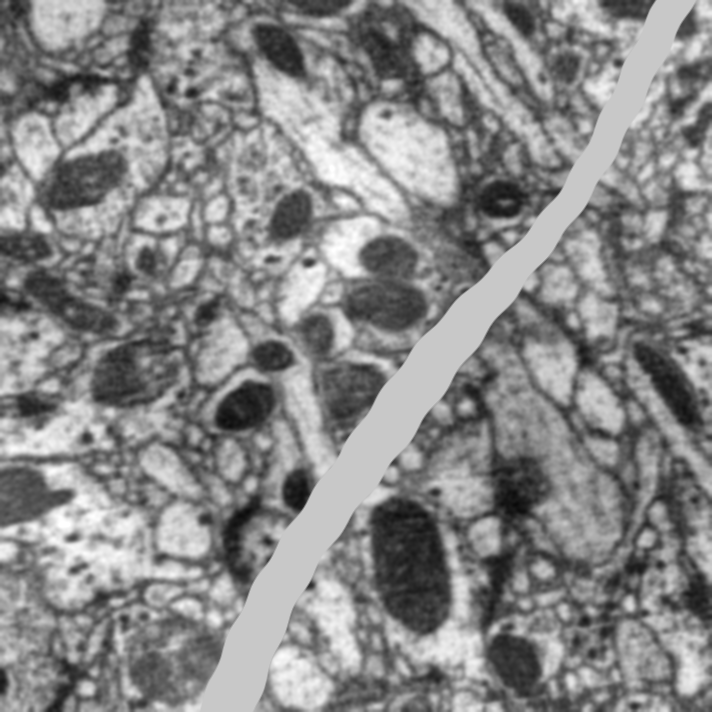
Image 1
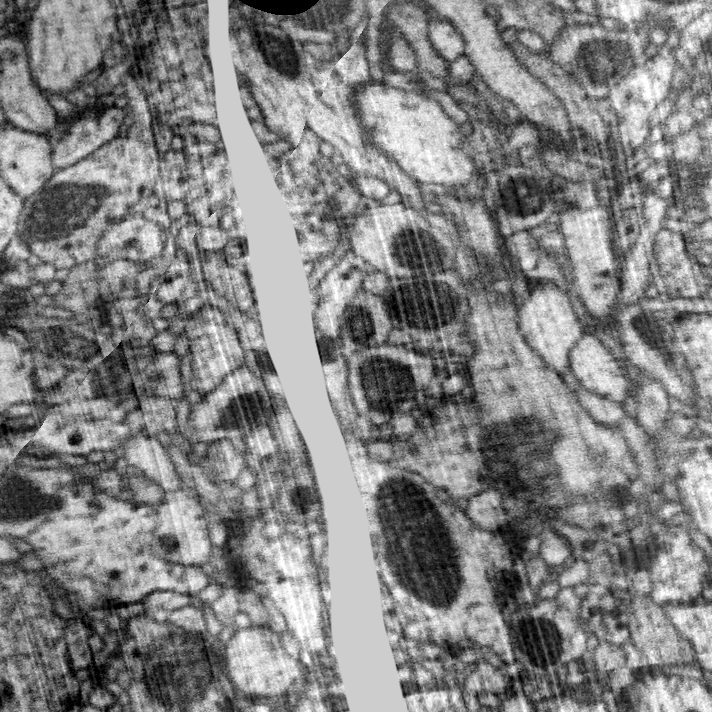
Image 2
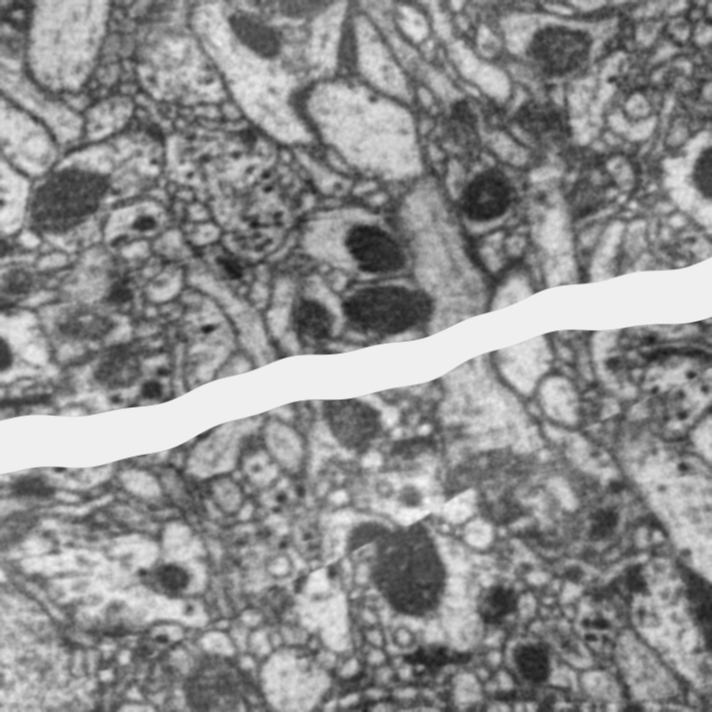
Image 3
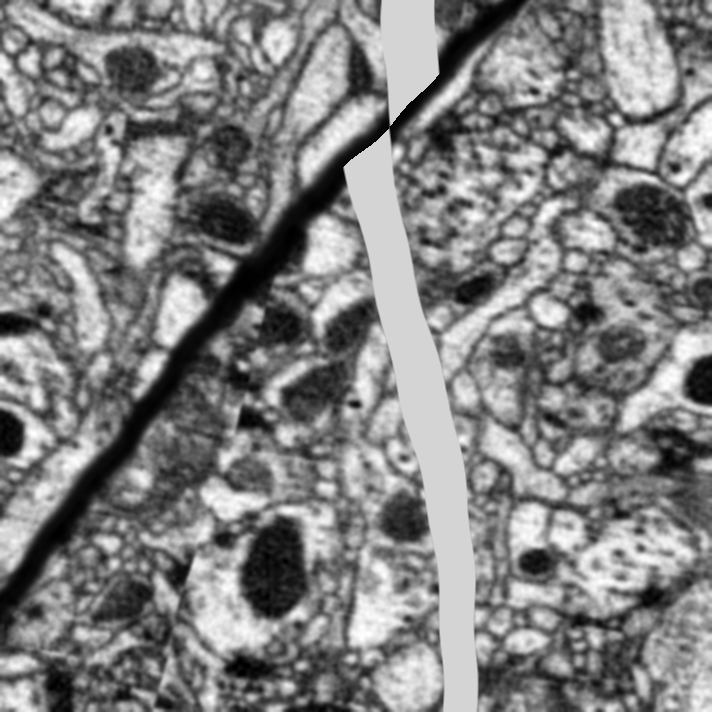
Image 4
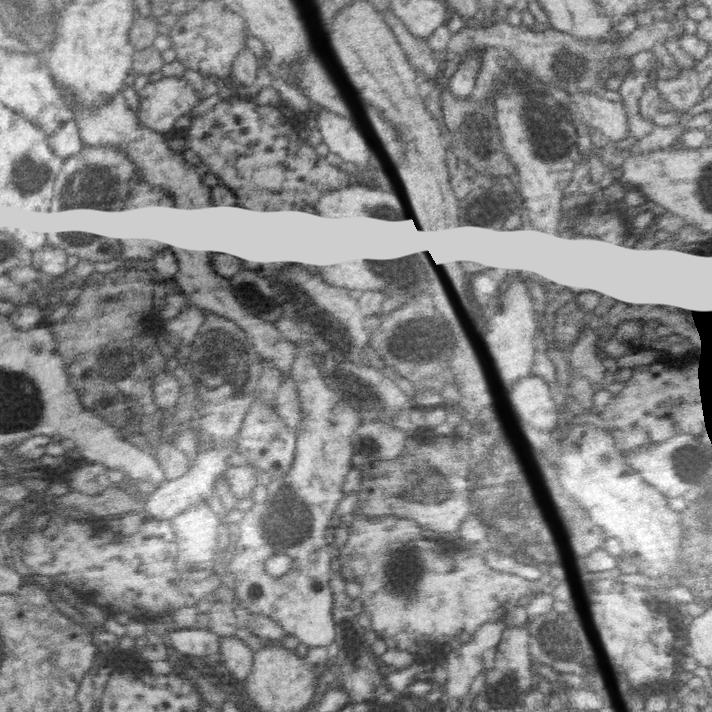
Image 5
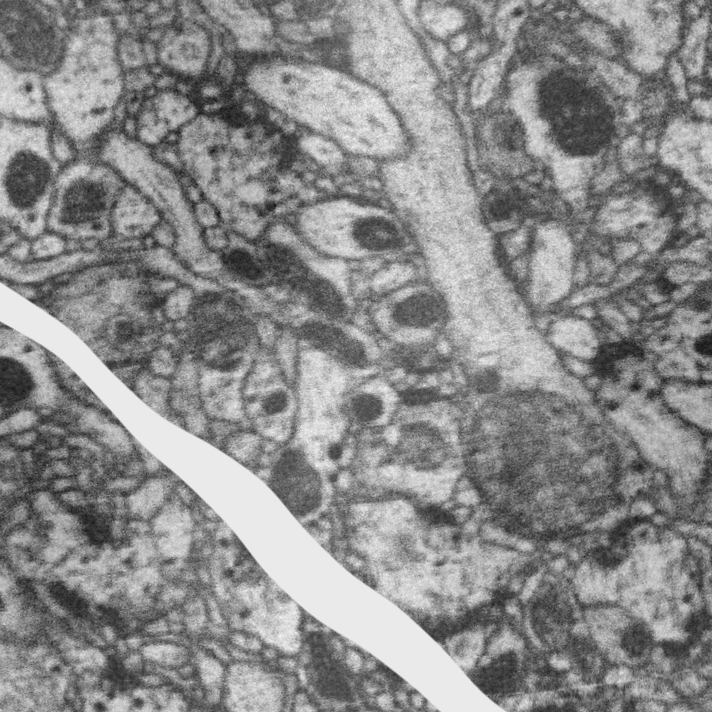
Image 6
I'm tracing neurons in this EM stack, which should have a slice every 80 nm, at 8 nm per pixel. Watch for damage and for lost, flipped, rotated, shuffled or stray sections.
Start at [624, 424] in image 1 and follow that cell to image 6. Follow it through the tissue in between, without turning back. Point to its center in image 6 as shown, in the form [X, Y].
[576, 337]

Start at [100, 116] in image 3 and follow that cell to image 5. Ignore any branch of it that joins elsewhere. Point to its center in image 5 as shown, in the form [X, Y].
[162, 102]

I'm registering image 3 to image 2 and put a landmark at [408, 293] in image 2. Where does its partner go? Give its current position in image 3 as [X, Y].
[370, 295]

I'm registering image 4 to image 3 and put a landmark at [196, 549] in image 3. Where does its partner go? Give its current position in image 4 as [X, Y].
[511, 531]

